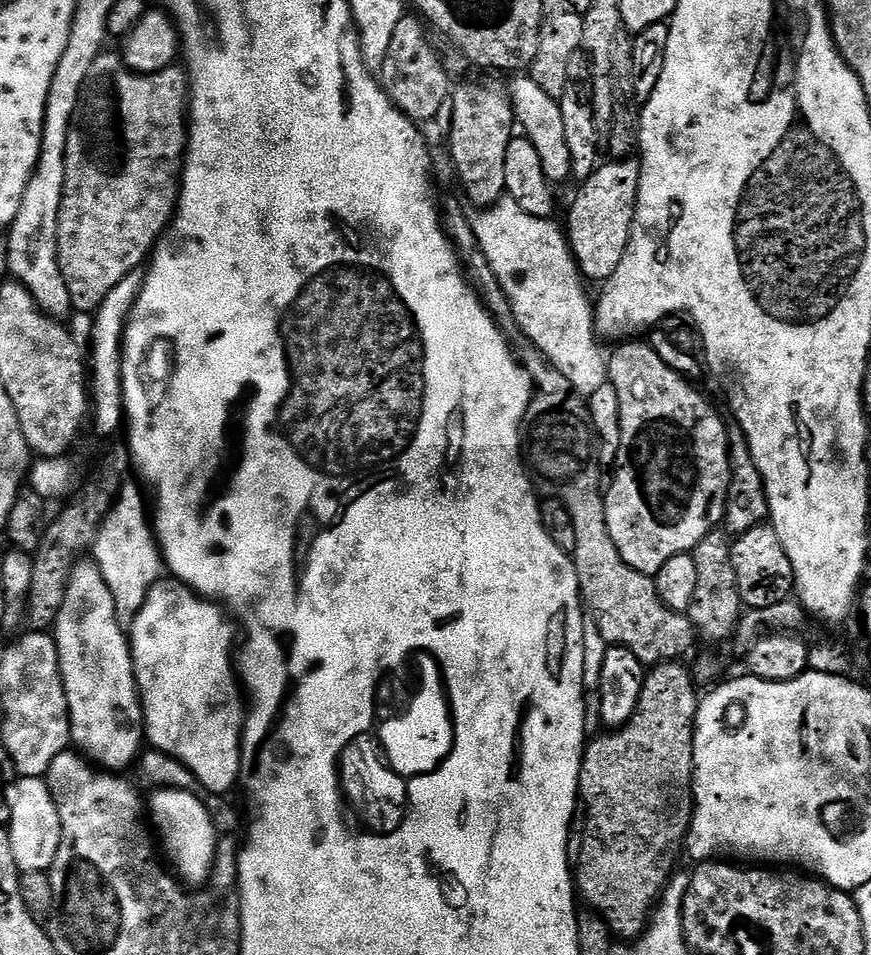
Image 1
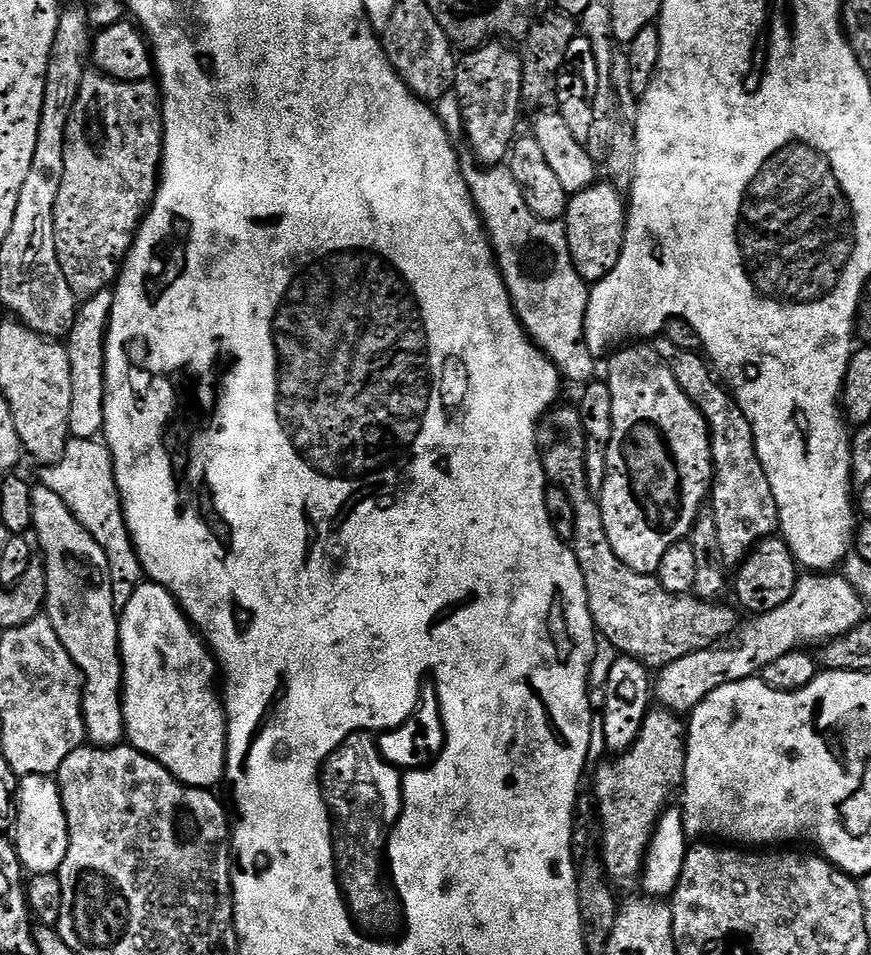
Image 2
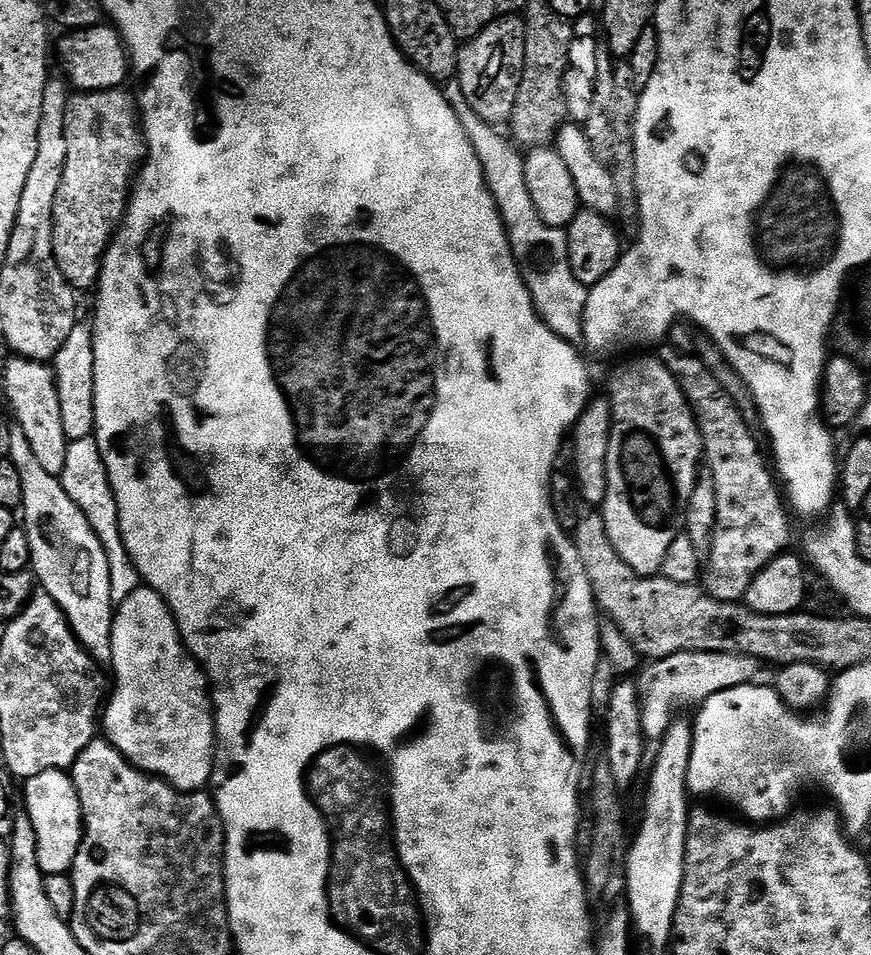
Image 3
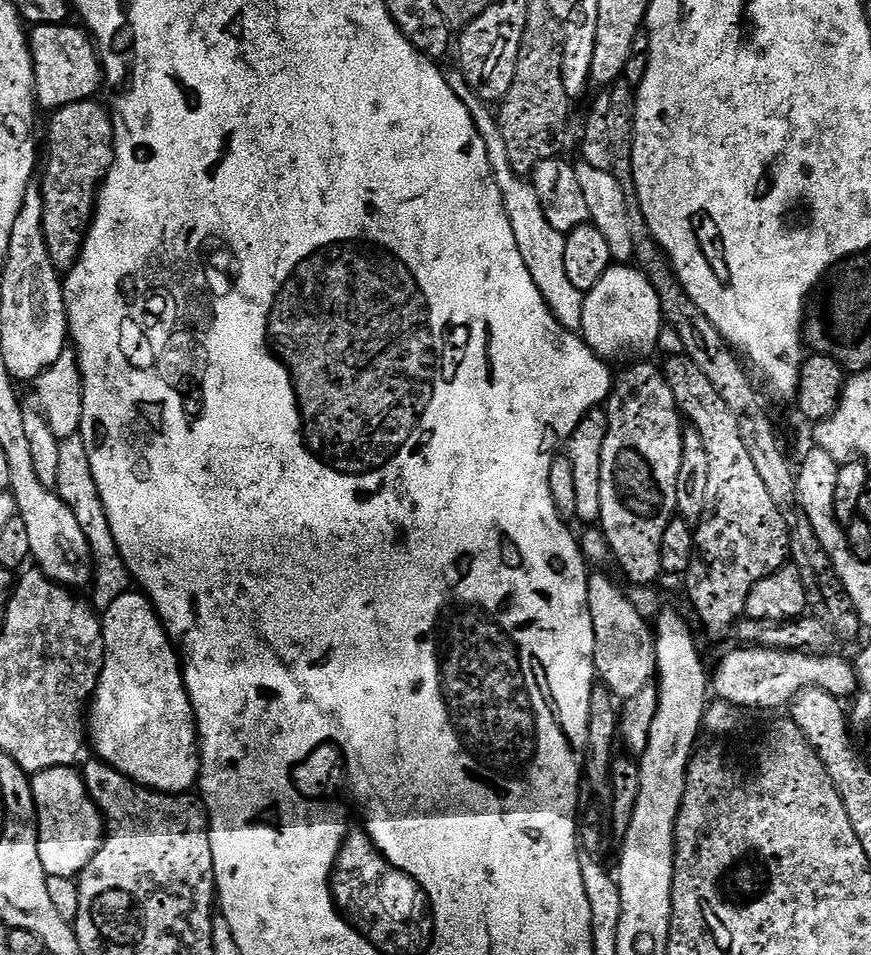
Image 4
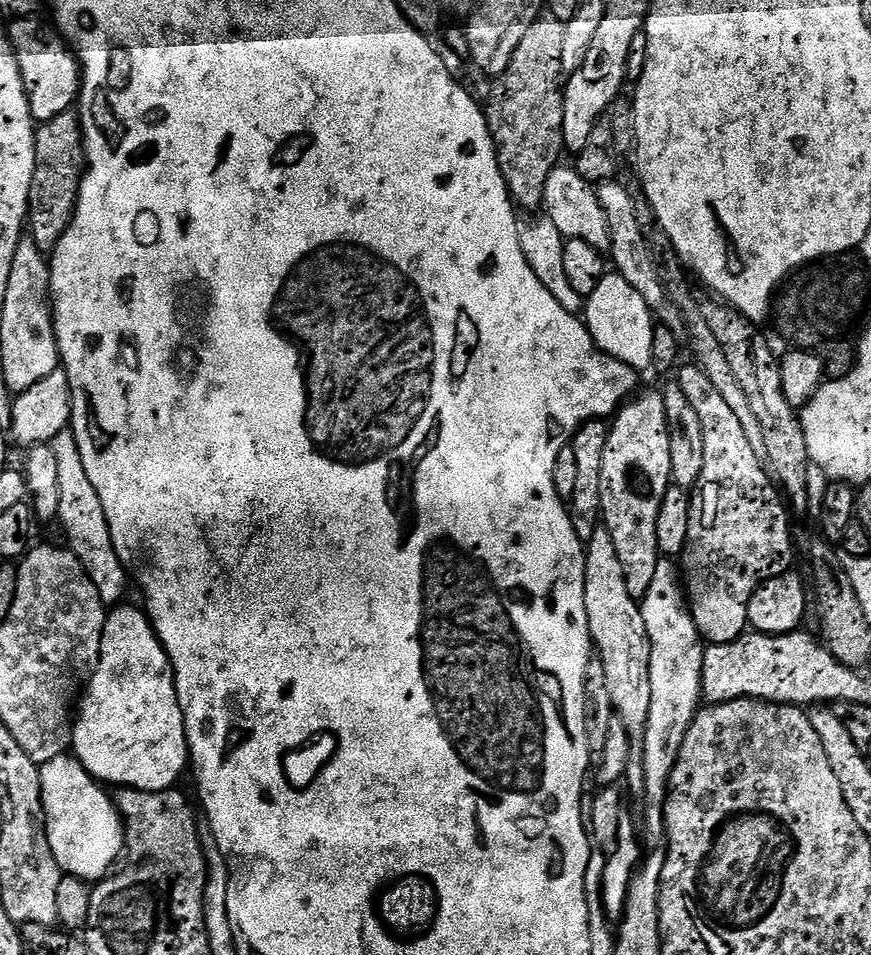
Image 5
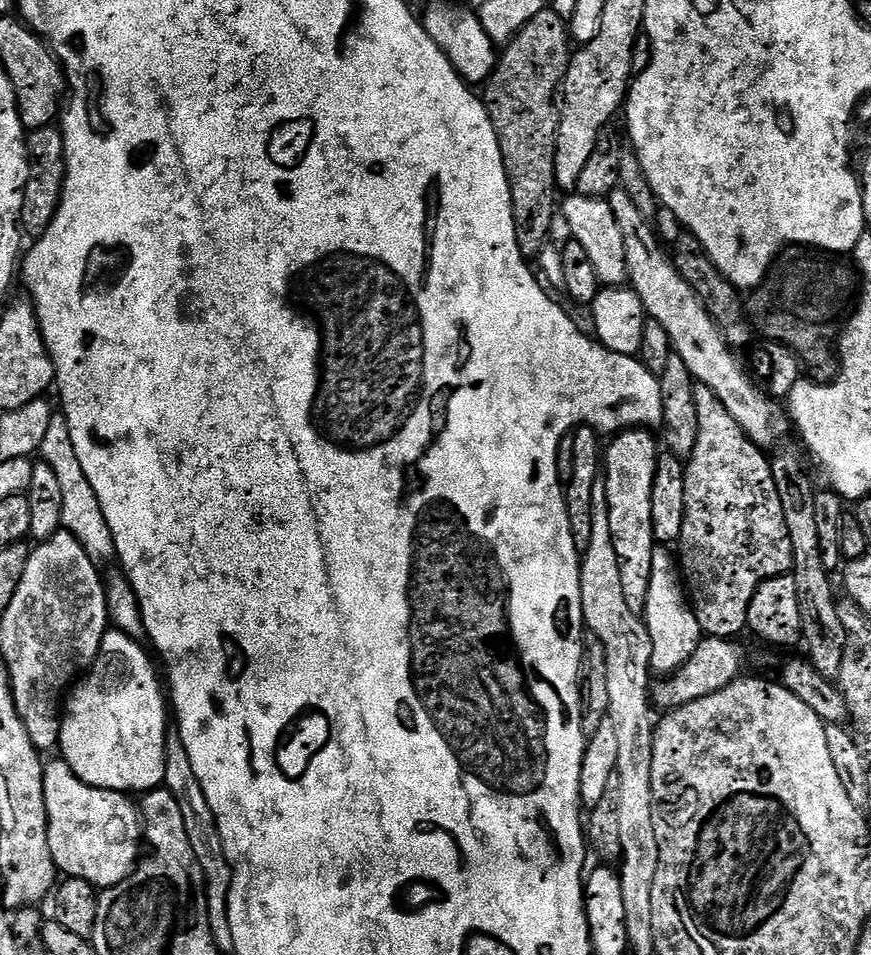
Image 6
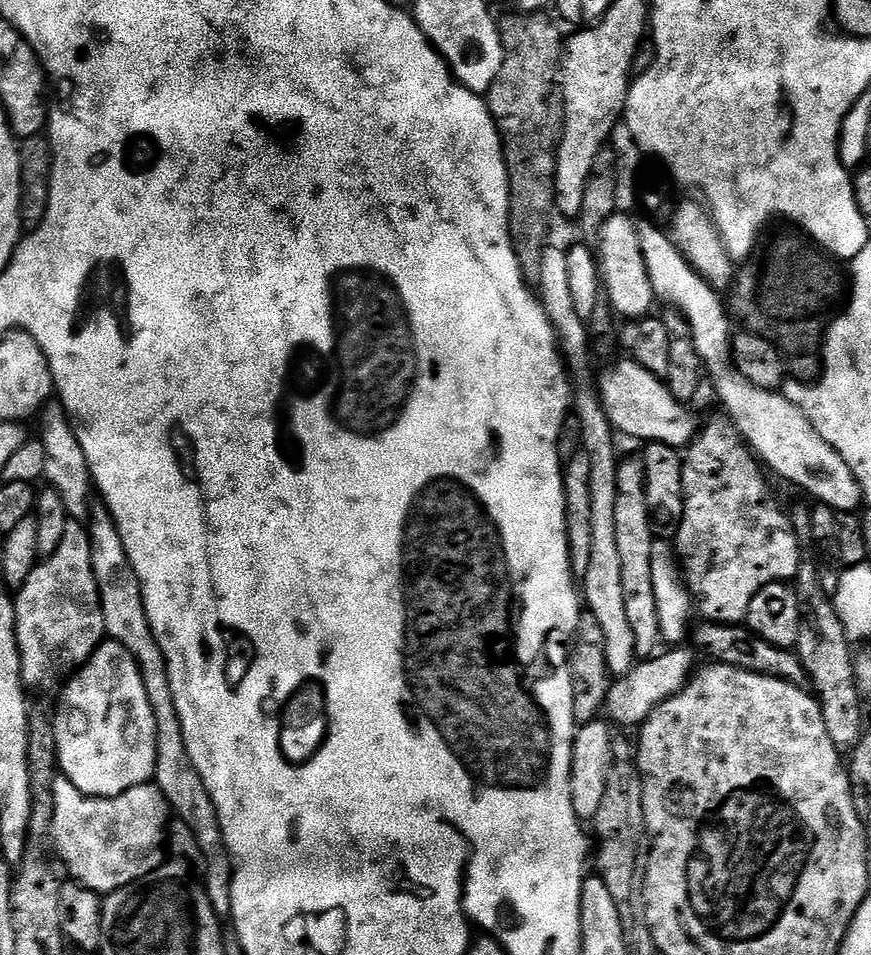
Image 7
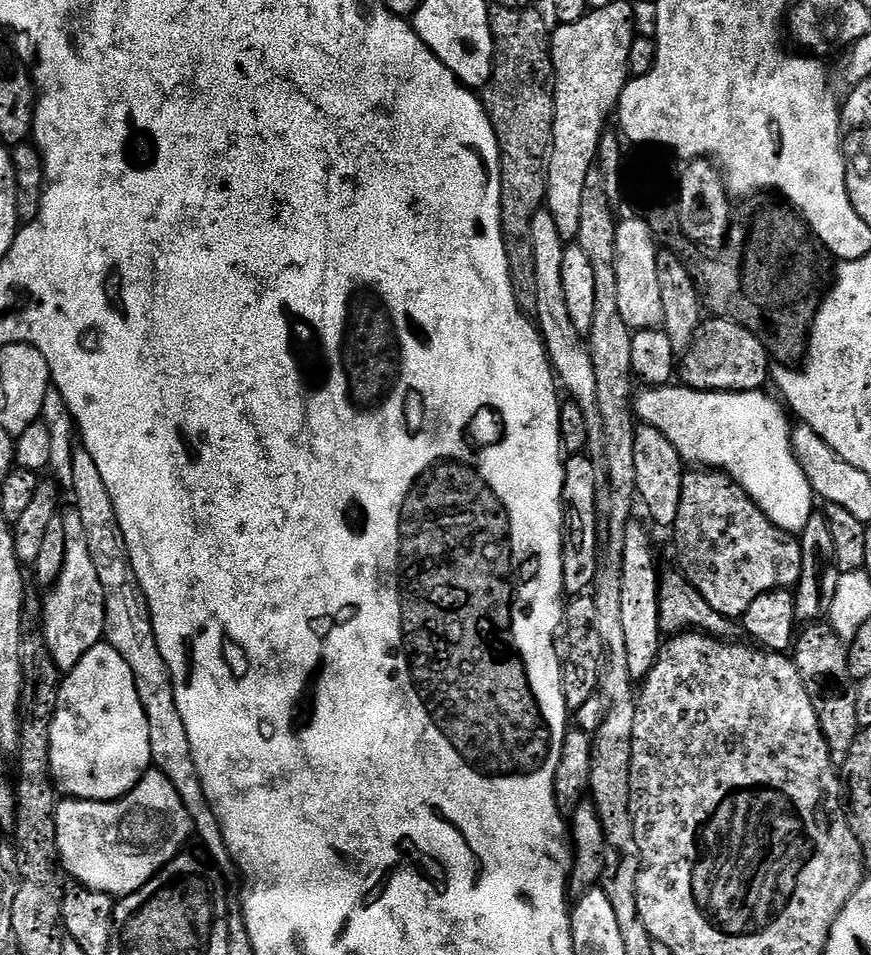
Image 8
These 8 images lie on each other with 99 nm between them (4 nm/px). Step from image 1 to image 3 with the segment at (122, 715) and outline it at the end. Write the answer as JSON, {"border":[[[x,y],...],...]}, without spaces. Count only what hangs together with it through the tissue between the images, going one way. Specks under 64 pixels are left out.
{"border":[[[12,426],[8,432],[6,459],[12,463],[16,477],[20,479],[22,490],[20,508],[22,513],[24,512],[22,527],[26,538],[30,538],[30,554],[32,555],[30,568],[39,587],[46,594],[50,594],[50,598],[54,598],[54,602],[68,620],[68,625],[72,627],[76,641],[91,654],[92,659],[97,662],[111,661],[114,605],[110,598],[110,564],[106,558],[106,552],[102,550],[102,542],[98,542],[90,522],[86,522],[86,514],[82,514],[82,510],[74,506],[70,494],[66,494],[66,490],[60,484],[60,477],[46,474],[46,469],[38,462],[34,450],[30,450],[30,442],[26,442],[26,434],[22,434],[19,427]]]}

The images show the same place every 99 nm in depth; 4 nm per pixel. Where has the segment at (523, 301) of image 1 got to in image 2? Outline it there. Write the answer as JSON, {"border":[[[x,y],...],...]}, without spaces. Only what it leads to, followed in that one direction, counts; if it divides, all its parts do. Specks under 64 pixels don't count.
{"border":[[[507,166],[468,168],[466,179],[496,253],[500,275],[516,309],[516,316],[533,344],[556,365],[565,381],[593,379],[597,361],[584,341],[584,319],[588,309],[589,285],[578,274],[570,258],[568,236],[560,220],[543,220],[526,206],[522,188]]]}

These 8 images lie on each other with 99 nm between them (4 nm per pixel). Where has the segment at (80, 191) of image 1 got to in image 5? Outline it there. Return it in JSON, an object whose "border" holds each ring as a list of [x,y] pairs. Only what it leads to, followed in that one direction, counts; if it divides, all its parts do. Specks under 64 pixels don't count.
{"border":[[[75,111],[58,114],[58,118],[45,120],[37,127],[36,161],[34,178],[30,182],[26,232],[36,243],[38,250],[51,254],[58,246],[64,231],[70,226],[72,216],[76,212],[85,167],[84,131]]]}

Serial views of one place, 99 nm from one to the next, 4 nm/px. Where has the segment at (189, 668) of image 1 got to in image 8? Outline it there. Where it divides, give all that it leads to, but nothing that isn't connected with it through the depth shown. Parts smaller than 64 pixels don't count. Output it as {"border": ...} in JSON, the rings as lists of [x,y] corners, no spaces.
{"border":[[[107,642],[95,644],[89,652],[74,666],[72,671],[63,677],[60,685],[60,693],[56,699],[56,713],[54,722],[50,726],[50,766],[52,778],[56,782],[57,789],[65,797],[73,800],[119,800],[152,768],[152,755],[150,754],[150,725],[146,723],[146,710],[142,710],[142,698],[138,698],[138,686],[134,686],[134,670],[122,659],[122,654],[114,650]]]}

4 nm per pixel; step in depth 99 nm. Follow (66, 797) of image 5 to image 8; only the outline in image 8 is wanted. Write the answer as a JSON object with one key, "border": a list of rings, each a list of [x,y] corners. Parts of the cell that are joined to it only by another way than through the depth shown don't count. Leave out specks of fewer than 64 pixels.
{"border":[[[149,770],[134,786],[134,790],[130,790],[119,800],[73,800],[64,798],[56,805],[56,841],[58,842],[58,850],[60,851],[60,863],[63,871],[69,877],[73,876],[77,885],[85,888],[93,888],[99,892],[104,892],[113,898],[123,898],[136,892],[142,886],[146,886],[146,882],[150,882],[163,868],[170,863],[174,857],[181,855],[185,851],[184,843],[189,839],[193,839],[194,829],[192,827],[192,819],[190,812],[186,810],[186,806],[182,803],[182,798],[178,798],[178,790],[174,790],[174,786],[170,783],[170,778],[166,778],[166,774],[155,770]]]}

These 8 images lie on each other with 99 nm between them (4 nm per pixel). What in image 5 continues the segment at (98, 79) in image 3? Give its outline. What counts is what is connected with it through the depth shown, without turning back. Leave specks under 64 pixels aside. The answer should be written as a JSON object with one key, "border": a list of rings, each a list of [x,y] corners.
{"border":[[[16,18],[7,25],[8,41],[18,58],[18,70],[26,90],[33,121],[43,122],[58,118],[77,103],[82,83],[82,69],[77,57],[55,27],[47,28],[36,18]]]}

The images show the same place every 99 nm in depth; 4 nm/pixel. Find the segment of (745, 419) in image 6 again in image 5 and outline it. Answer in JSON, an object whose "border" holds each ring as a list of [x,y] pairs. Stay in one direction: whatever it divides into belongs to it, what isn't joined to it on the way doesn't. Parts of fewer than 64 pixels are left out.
{"border":[[[605,182],[596,188],[596,193],[600,199],[602,210],[606,210],[606,222],[610,222],[610,264],[646,302],[646,306],[653,312],[655,319],[663,327],[671,332],[679,333],[685,327],[684,317],[681,316],[679,309],[675,307],[664,292],[663,284],[659,281],[656,273],[655,260],[647,244],[647,238],[643,234],[642,227],[638,226],[637,215],[635,213],[634,202],[627,194],[620,182]]]}

